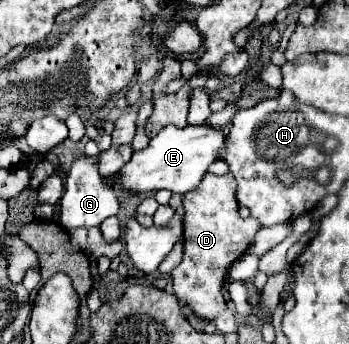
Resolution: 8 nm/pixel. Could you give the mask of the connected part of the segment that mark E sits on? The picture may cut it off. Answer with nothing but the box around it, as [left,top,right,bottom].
[103,125,225,195]

